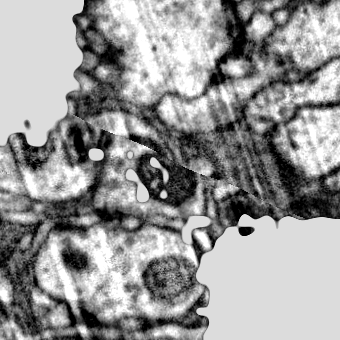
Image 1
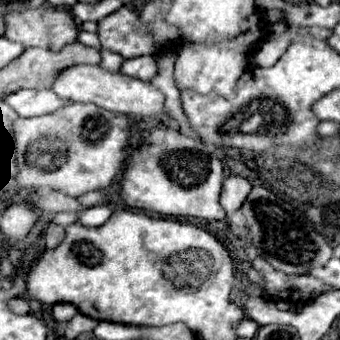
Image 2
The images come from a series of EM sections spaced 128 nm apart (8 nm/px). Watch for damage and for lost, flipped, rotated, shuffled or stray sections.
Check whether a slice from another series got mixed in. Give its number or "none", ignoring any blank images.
none

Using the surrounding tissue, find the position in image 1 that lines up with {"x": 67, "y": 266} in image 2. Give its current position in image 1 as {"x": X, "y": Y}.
{"x": 52, "y": 270}

